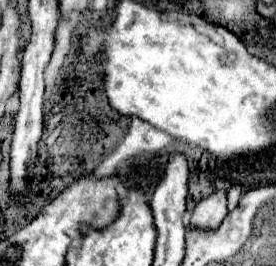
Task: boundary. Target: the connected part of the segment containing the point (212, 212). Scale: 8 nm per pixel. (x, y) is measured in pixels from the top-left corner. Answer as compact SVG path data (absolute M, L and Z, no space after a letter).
M215 190L207 198L199 200L193 216L191 216L191 226L195 228L217 228L223 218L227 216L227 190Z

